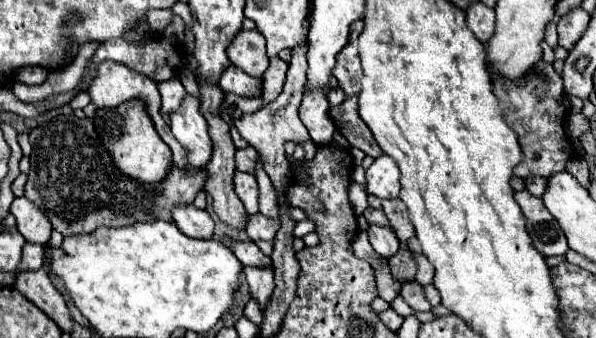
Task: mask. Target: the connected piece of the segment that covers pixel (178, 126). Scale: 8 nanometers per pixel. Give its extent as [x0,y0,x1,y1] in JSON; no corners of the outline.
[170,96,212,170]

